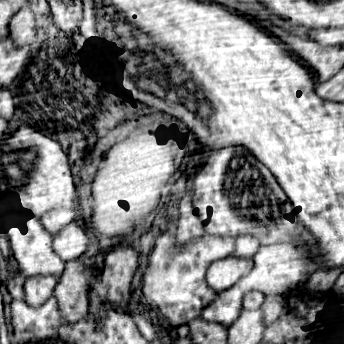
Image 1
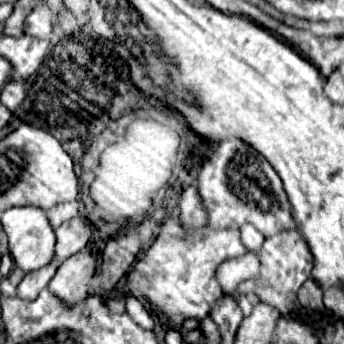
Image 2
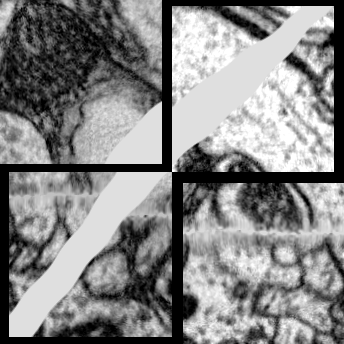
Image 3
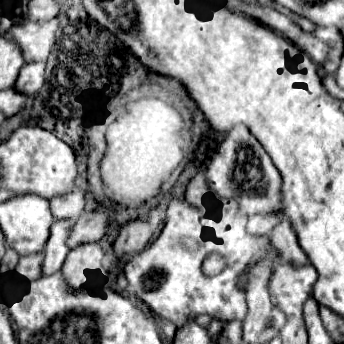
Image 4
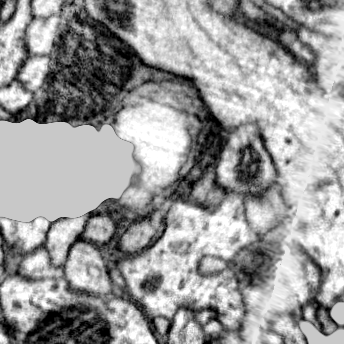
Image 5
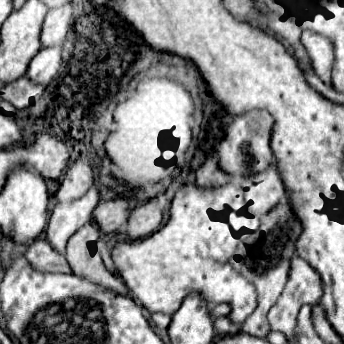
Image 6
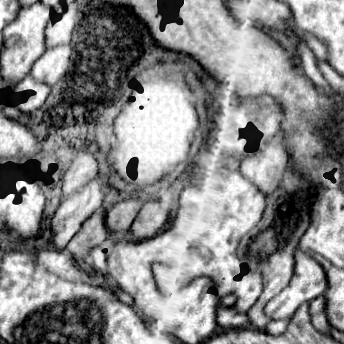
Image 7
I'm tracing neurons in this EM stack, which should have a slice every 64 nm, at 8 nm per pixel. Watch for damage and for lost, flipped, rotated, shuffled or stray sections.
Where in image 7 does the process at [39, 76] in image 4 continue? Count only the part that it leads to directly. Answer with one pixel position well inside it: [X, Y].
[55, 62]

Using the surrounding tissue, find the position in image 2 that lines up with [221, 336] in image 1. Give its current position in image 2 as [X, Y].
[224, 337]

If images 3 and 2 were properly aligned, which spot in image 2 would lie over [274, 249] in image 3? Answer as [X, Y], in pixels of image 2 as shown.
[244, 225]

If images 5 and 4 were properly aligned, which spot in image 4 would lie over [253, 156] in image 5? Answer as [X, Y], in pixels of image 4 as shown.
[252, 152]

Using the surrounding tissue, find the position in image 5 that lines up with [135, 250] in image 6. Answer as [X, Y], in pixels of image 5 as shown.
[134, 257]

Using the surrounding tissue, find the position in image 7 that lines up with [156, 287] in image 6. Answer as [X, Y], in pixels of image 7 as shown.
[156, 294]

